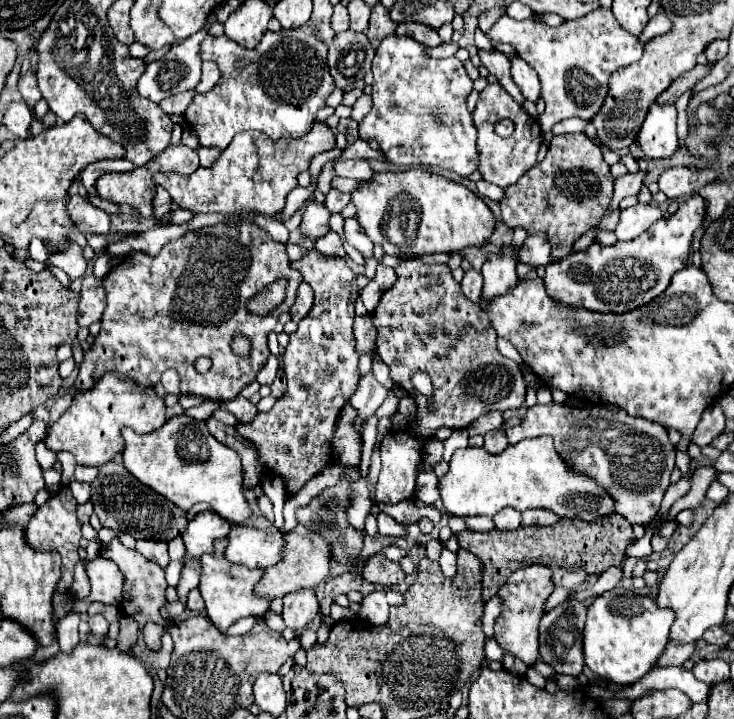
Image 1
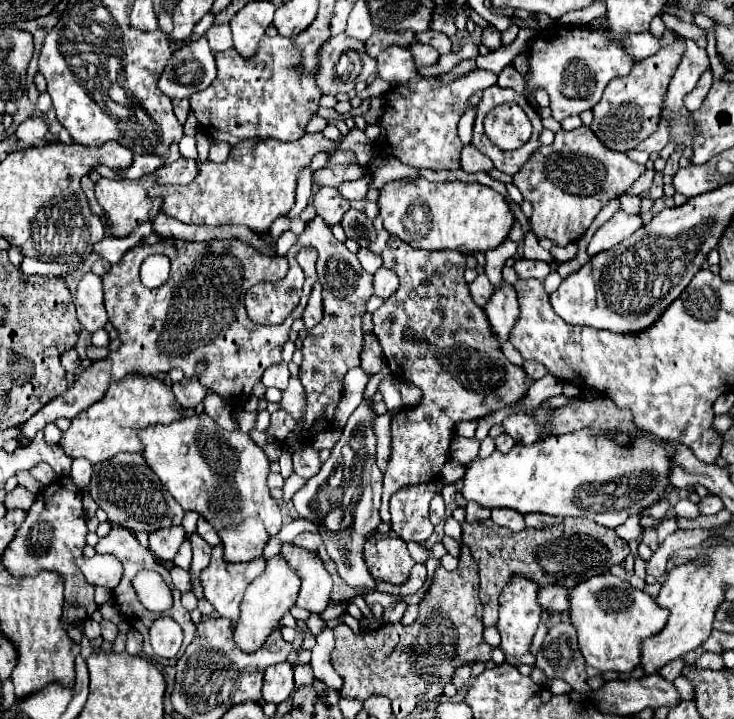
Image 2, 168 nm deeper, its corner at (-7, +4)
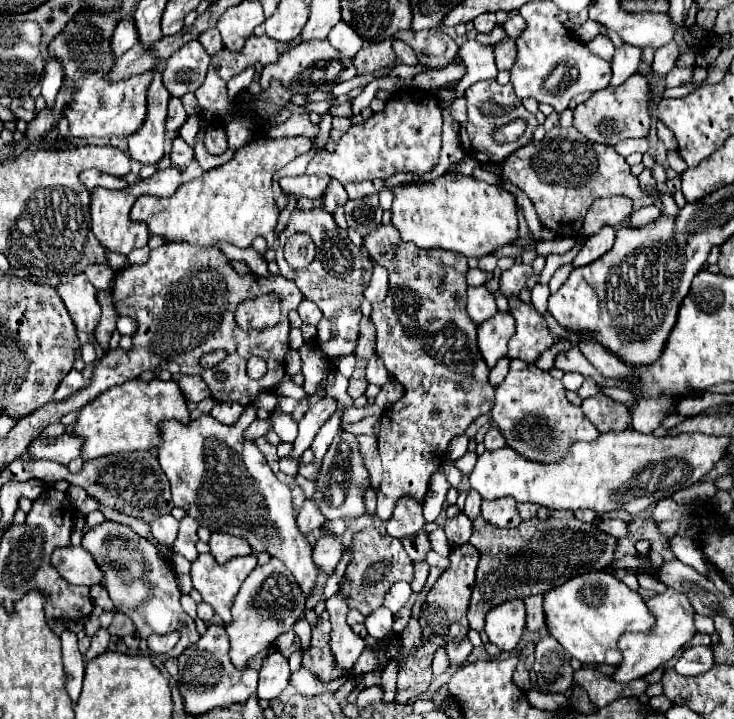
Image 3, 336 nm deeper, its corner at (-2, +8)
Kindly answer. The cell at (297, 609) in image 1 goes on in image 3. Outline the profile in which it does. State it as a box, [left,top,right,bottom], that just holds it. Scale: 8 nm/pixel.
[158,406,318,598]

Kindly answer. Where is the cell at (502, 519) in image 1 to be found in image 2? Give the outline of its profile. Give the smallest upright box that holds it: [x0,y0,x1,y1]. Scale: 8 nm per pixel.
[491,508,525,532]

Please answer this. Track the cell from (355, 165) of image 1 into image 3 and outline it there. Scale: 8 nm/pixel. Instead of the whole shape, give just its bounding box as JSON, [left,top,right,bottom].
[280,174,330,198]

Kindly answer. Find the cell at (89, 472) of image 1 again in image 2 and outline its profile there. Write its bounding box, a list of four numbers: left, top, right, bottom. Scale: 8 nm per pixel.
[69,458,93,490]

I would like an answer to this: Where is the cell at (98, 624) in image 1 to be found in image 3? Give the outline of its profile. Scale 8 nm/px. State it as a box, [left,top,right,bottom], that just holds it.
[86,628,110,660]

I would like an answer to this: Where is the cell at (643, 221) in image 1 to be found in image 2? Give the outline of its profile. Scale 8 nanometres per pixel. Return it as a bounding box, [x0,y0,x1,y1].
[587,210,643,258]

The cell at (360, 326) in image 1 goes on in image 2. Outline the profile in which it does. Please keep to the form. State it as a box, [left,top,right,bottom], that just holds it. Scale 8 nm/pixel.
[361,334,385,378]

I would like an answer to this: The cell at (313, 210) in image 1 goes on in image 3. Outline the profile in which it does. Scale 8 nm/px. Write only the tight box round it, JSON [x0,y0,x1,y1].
[322,180,348,212]

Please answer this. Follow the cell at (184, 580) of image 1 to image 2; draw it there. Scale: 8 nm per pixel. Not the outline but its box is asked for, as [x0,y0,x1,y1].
[189,532,211,600]

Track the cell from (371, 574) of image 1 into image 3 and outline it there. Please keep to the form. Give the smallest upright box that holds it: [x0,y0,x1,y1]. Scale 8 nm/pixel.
[346,528,414,616]

